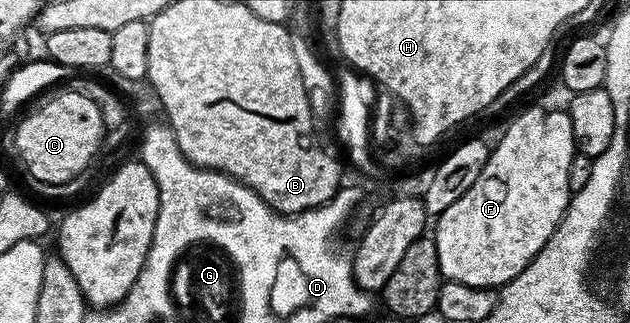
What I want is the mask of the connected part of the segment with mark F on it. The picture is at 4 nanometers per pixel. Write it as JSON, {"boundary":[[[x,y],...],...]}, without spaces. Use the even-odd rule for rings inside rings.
{"boundary":[[[534,106],[524,111],[503,132],[502,139],[493,143],[488,164],[484,164],[484,172],[480,172],[476,184],[472,184],[472,188],[468,188],[468,192],[464,192],[464,196],[452,204],[452,208],[437,215],[438,227],[432,230],[432,237],[443,279],[501,288],[520,276],[520,272],[524,272],[530,261],[546,247],[570,207],[572,191],[568,172],[572,168],[575,153],[572,120],[565,109],[545,110],[542,106]]]}

